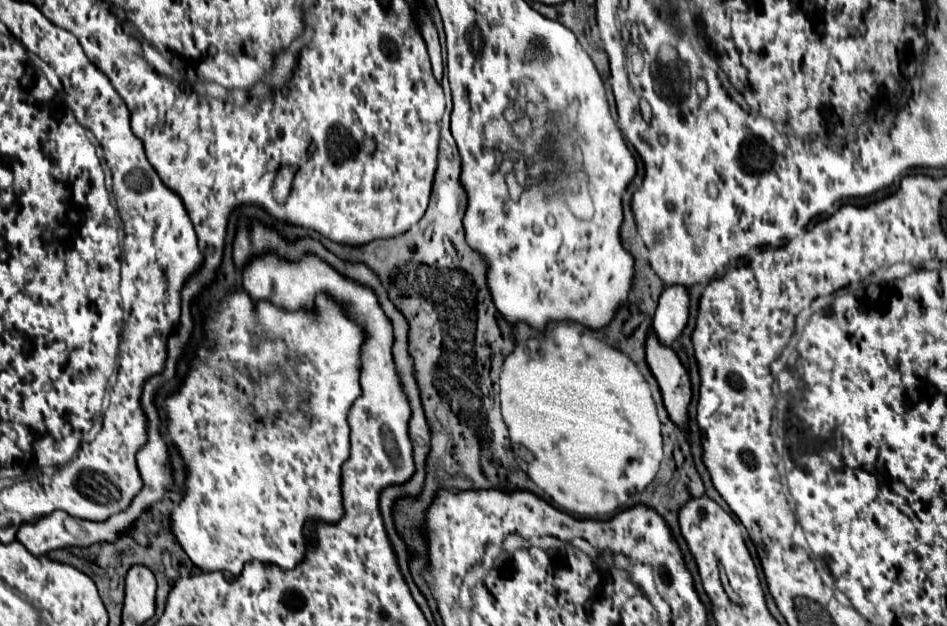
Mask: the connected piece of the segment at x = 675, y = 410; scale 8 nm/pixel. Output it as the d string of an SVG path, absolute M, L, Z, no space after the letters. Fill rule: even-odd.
M653 330L647 338L647 364L657 376L665 408L669 418L685 432L689 432L689 402L691 402L691 382L689 374L679 362L673 348L661 346Z

